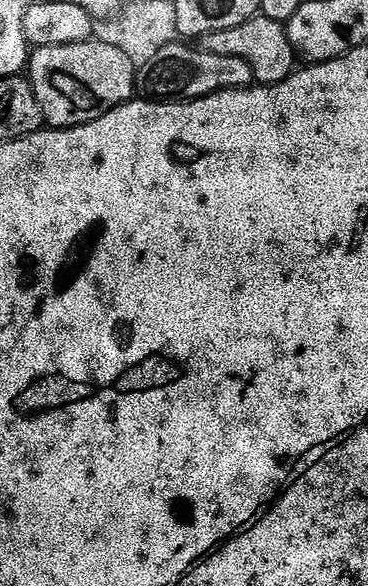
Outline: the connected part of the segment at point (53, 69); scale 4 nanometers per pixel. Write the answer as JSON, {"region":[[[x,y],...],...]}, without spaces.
{"region":[[[105,40],[39,46],[28,58],[28,81],[42,109],[45,125],[68,130],[131,101],[136,94],[136,67],[120,46]]]}

